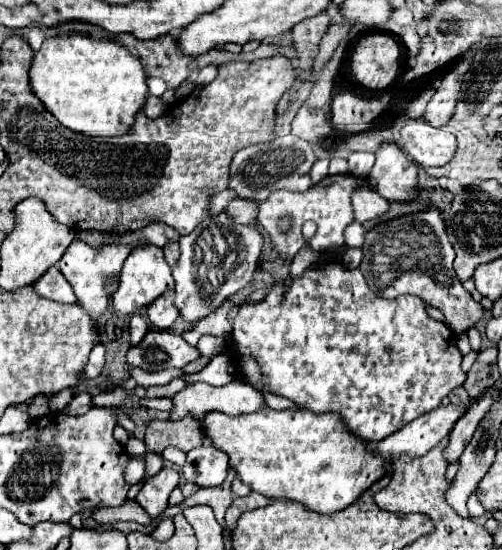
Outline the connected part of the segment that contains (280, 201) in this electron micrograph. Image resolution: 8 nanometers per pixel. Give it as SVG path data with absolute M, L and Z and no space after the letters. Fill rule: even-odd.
M329 175L325 181L315 183L307 191L285 191L285 189L275 189L271 195L259 205L259 225L271 235L273 245L277 247L279 255L285 259L293 259L293 255L307 243L303 239L301 227L305 221L315 221L317 233L313 239L309 239L309 245L313 251L325 251L325 249L335 249L345 245L343 241L343 229L353 221L353 209L351 209L351 193L359 185L359 181L353 175ZM283 217L291 217L291 229L281 231L279 221Z

